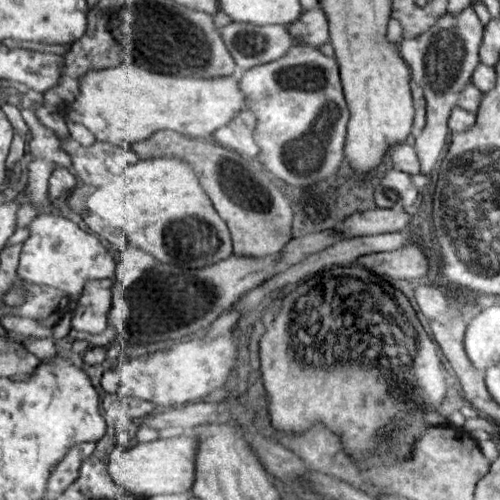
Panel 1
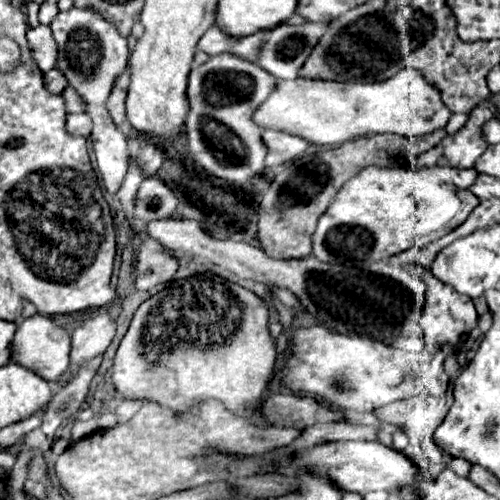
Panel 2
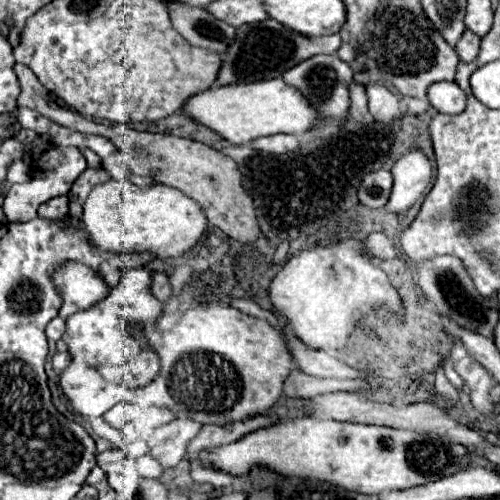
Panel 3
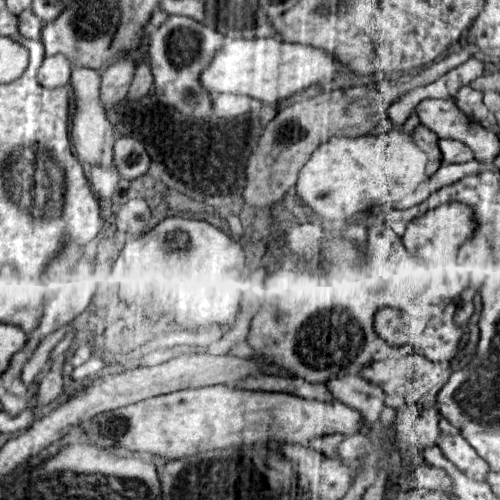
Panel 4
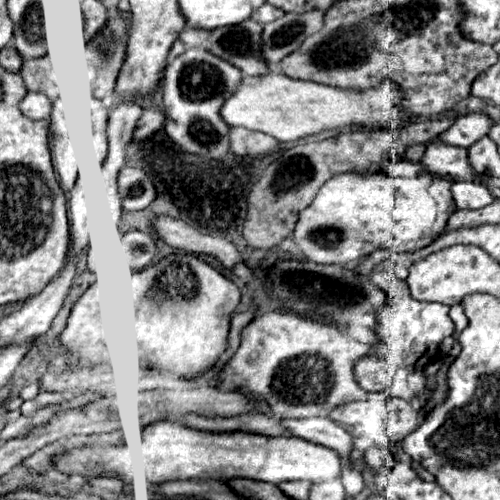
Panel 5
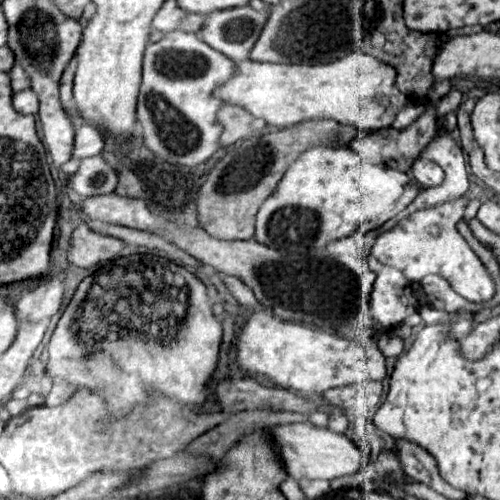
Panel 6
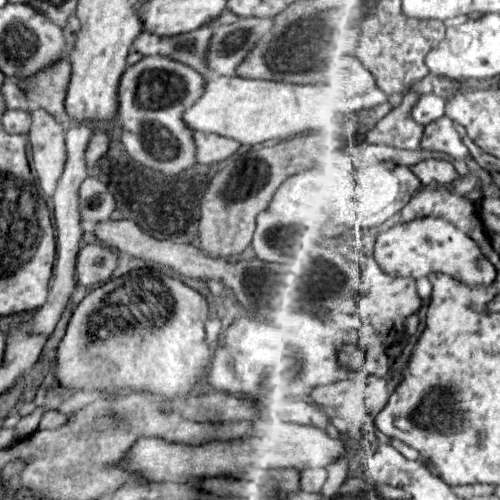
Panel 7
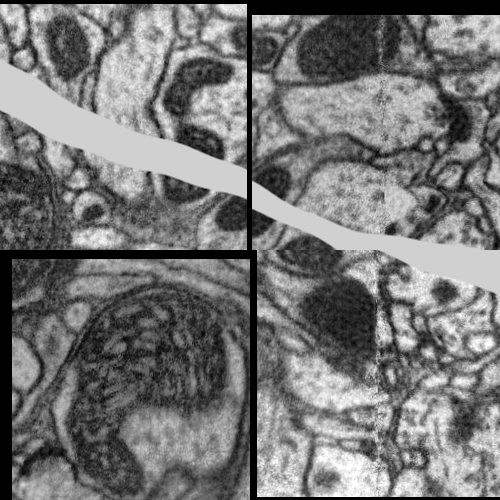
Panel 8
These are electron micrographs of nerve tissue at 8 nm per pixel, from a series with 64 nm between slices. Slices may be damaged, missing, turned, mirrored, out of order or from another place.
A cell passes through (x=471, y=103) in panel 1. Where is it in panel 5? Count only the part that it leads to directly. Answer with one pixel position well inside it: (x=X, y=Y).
(x=95, y=69)

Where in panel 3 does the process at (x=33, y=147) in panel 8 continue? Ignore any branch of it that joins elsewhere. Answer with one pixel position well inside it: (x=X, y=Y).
(x=446, y=98)

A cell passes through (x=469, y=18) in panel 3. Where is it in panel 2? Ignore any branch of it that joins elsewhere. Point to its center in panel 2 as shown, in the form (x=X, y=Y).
(x=44, y=50)

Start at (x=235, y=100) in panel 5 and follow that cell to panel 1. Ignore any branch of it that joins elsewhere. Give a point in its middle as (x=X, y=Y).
(x=123, y=105)

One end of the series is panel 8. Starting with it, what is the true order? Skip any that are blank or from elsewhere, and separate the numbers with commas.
8, 1, 6, 2, 7, 5, 4, 3

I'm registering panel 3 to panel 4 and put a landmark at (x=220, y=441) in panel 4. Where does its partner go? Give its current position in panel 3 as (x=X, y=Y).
(x=319, y=476)

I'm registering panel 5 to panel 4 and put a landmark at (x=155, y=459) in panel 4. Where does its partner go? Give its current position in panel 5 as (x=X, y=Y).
(x=107, y=492)

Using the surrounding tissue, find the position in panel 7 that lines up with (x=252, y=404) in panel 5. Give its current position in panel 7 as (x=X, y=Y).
(x=233, y=407)

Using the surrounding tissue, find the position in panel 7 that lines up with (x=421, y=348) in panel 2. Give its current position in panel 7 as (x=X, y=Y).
(x=361, y=329)

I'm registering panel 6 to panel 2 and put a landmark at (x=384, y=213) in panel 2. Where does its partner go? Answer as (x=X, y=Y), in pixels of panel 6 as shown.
(x=330, y=198)

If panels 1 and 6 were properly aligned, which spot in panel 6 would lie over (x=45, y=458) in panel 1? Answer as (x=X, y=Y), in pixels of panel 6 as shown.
(x=438, y=446)

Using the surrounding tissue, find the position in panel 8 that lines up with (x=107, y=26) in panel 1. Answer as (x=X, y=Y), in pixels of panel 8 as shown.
(x=402, y=37)

